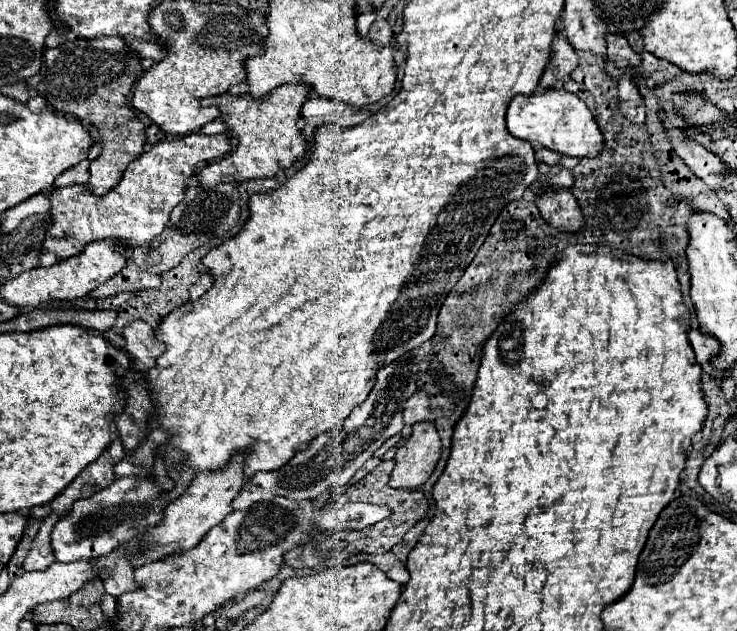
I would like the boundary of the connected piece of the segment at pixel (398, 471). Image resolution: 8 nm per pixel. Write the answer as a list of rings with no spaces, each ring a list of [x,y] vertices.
[[[417,423],[411,437],[395,453],[395,469],[389,479],[393,489],[419,489],[433,473],[441,457],[441,441],[433,423]]]

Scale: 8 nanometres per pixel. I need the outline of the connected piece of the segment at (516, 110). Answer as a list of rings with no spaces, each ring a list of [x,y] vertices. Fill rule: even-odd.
[[[547,89],[545,93],[515,95],[507,107],[507,129],[537,147],[547,147],[571,157],[593,157],[603,147],[603,135],[587,105],[567,89]]]

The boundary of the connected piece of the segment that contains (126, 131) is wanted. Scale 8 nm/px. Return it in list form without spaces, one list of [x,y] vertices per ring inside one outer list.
[[[99,37],[99,39],[89,39],[89,41],[73,39],[73,41],[65,41],[57,49],[47,49],[43,55],[43,67],[33,77],[37,95],[41,95],[47,101],[51,111],[59,115],[73,115],[81,123],[93,127],[95,141],[101,145],[101,153],[97,159],[91,161],[89,181],[83,185],[97,197],[111,191],[121,181],[123,171],[127,169],[127,163],[135,161],[145,149],[143,123],[137,119],[135,111],[127,105],[127,95],[139,75],[141,75],[141,59],[137,57],[137,53],[133,53],[119,37]]]

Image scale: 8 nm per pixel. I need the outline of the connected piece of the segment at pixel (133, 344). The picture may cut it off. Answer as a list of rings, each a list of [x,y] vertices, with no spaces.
[[[141,319],[123,329],[123,339],[125,351],[133,355],[131,369],[141,373],[147,373],[151,367],[155,367],[155,359],[165,351],[165,345],[155,339],[153,327]]]

